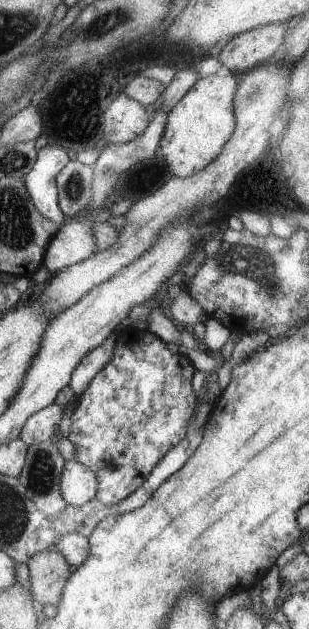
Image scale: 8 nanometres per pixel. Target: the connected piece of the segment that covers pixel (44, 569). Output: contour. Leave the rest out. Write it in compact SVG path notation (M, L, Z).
M50 548L36 553L27 565L33 599L43 605L57 606L62 598L66 579L72 574L69 571L70 563L57 550Z

